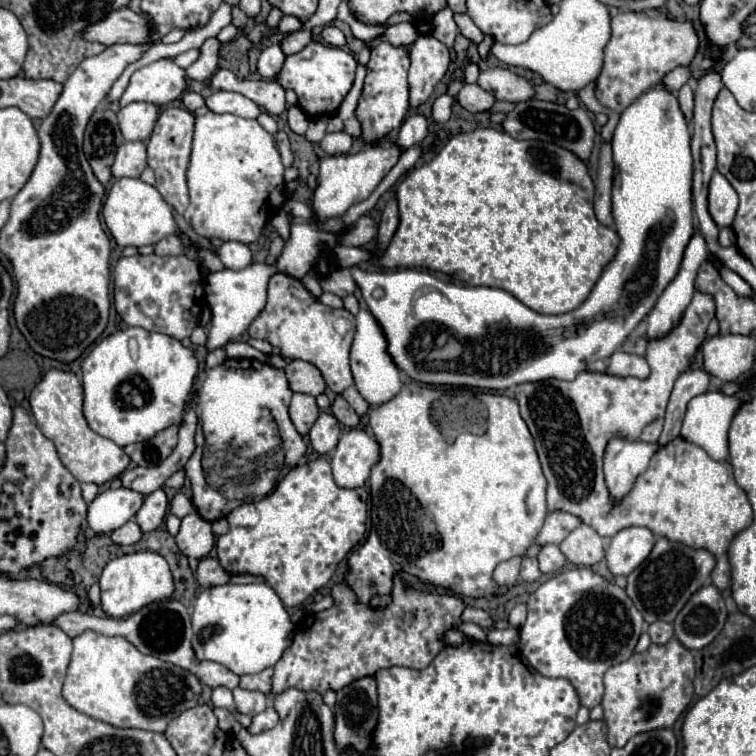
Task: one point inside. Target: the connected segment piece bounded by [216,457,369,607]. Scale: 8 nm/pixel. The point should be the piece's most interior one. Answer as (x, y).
(295, 537)

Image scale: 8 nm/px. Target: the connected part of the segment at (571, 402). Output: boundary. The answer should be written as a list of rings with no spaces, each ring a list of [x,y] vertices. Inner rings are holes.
[[[696,291],[694,299],[686,307],[682,321],[662,339],[648,341],[646,361],[650,365],[650,375],[646,379],[634,379],[634,377],[614,377],[606,373],[590,373],[580,371],[574,381],[558,381],[558,379],[546,379],[538,383],[522,383],[516,387],[516,399],[520,403],[520,415],[526,421],[536,451],[542,463],[544,477],[548,481],[548,509],[550,511],[566,511],[576,515],[582,523],[596,529],[602,537],[612,537],[624,527],[648,527],[656,537],[666,537],[674,543],[684,543],[692,549],[706,549],[716,557],[714,567],[714,581],[712,585],[718,589],[726,589],[730,585],[730,567],[728,567],[728,543],[732,537],[748,527],[752,523],[752,507],[748,503],[746,491],[740,489],[732,477],[732,467],[728,461],[714,461],[702,447],[688,443],[682,437],[676,437],[668,445],[660,447],[654,453],[654,459],[650,461],[648,469],[636,479],[632,485],[632,491],[626,495],[626,499],[614,499],[608,493],[604,473],[602,473],[602,455],[606,441],[612,435],[624,435],[626,439],[638,439],[642,429],[662,417],[666,411],[672,387],[680,373],[686,371],[690,365],[690,357],[696,353],[696,349],[706,339],[706,329],[710,319],[714,317],[714,299],[708,293]]]

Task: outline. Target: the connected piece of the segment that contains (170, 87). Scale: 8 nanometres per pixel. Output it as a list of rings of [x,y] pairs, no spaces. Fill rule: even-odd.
[[[160,59],[148,67],[138,69],[132,75],[130,85],[120,99],[120,105],[128,105],[132,101],[168,105],[168,101],[176,101],[184,89],[186,71],[170,59]]]

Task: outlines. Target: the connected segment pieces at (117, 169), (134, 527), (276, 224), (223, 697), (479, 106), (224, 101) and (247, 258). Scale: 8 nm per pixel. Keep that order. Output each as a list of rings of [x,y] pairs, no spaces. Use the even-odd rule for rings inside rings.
[[[126,141],[116,151],[116,161],[112,165],[112,175],[120,177],[140,177],[146,167],[146,145],[142,141]]]
[[[130,519],[128,523],[124,523],[122,527],[118,527],[116,531],[112,531],[112,541],[118,543],[118,545],[134,545],[140,541],[142,537],[142,531],[138,527],[138,523],[134,519]]]
[[[278,211],[272,219],[270,219],[270,225],[278,231],[278,235],[282,235],[282,239],[288,239],[288,227],[290,227],[290,221],[288,221],[288,215],[284,211]]]
[[[216,687],[212,693],[212,705],[214,707],[224,707],[224,709],[234,709],[234,697],[232,691],[226,687]]]
[[[474,83],[474,85],[464,85],[460,89],[458,103],[470,113],[484,113],[484,111],[492,109],[492,105],[496,103],[496,97]]]
[[[214,91],[206,97],[206,107],[214,113],[232,113],[246,119],[256,119],[260,115],[260,107],[254,101],[232,91]]]
[[[238,241],[222,243],[222,247],[218,249],[218,255],[228,269],[244,269],[252,263],[252,253],[250,253],[248,245],[238,243]]]

